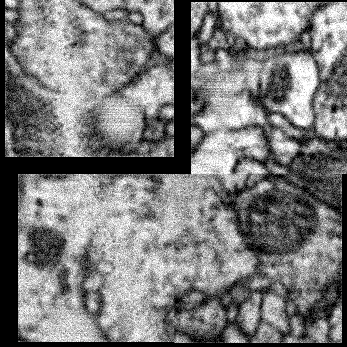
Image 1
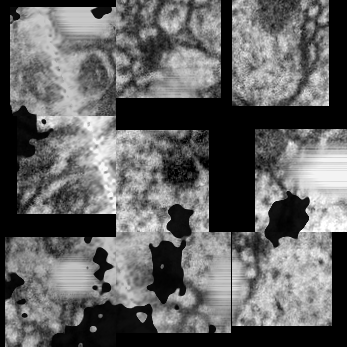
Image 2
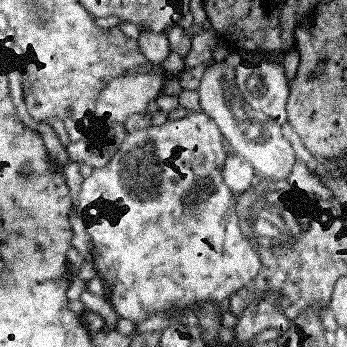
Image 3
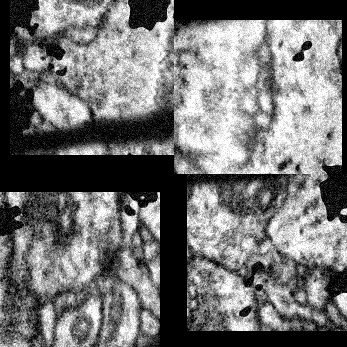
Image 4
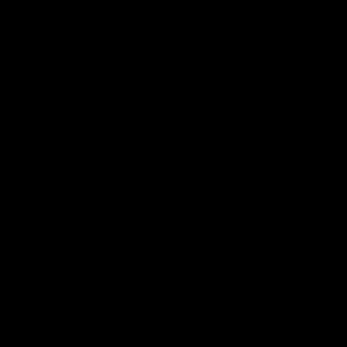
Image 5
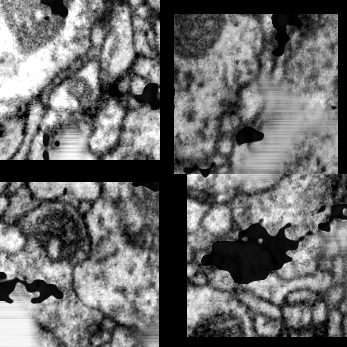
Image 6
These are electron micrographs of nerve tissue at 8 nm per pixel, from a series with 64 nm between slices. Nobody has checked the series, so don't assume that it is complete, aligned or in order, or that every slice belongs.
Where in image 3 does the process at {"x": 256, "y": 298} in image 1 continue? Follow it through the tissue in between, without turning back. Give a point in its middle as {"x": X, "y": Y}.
{"x": 262, "y": 315}

